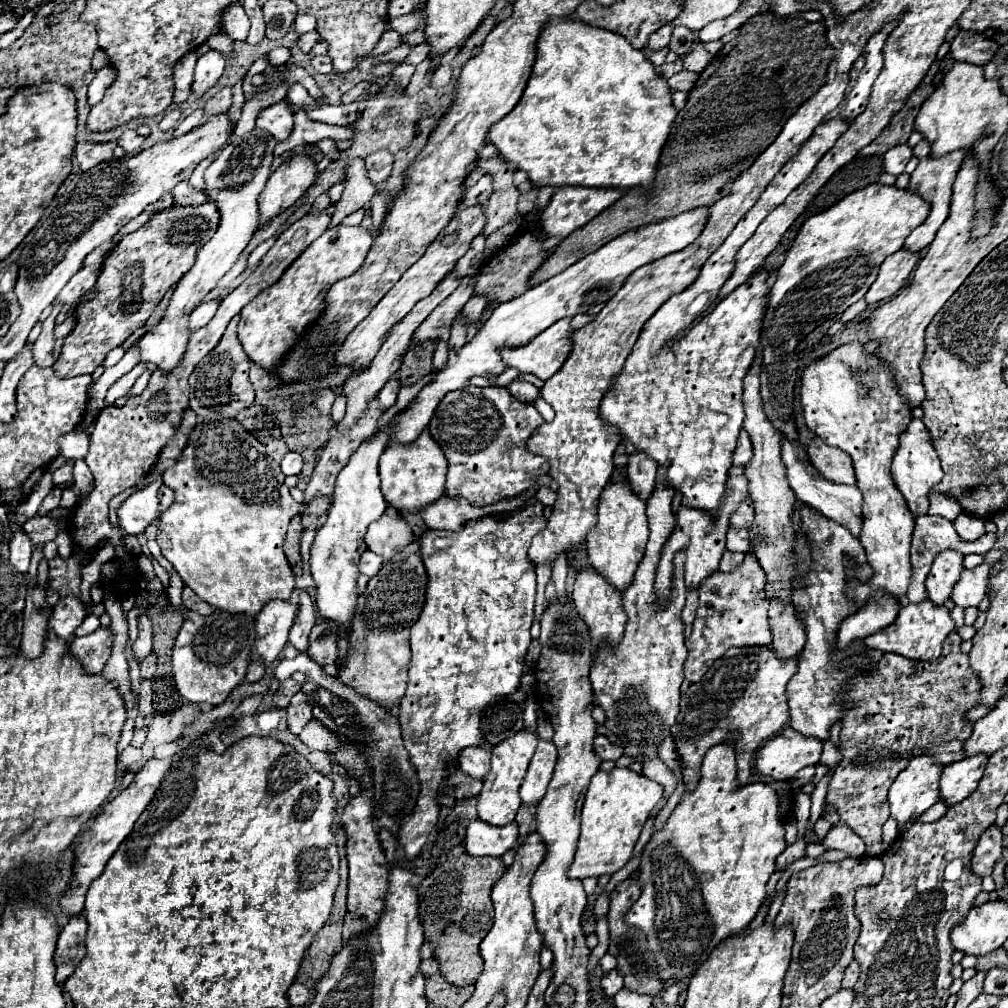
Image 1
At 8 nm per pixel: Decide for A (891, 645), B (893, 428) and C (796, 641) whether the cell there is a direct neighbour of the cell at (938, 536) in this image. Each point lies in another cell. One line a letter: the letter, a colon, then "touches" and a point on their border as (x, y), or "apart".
A: touches (915, 602)
B: touches (909, 559)
C: apart

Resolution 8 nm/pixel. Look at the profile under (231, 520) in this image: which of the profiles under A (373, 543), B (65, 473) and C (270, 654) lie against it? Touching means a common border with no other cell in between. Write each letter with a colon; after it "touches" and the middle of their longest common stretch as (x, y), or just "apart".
A: apart
B: apart
C: touches (268, 601)

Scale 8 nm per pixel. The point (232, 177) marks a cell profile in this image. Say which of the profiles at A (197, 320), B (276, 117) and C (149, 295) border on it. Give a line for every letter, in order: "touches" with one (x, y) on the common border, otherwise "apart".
A: touches (189, 318)
B: touches (271, 136)
C: touches (204, 243)

